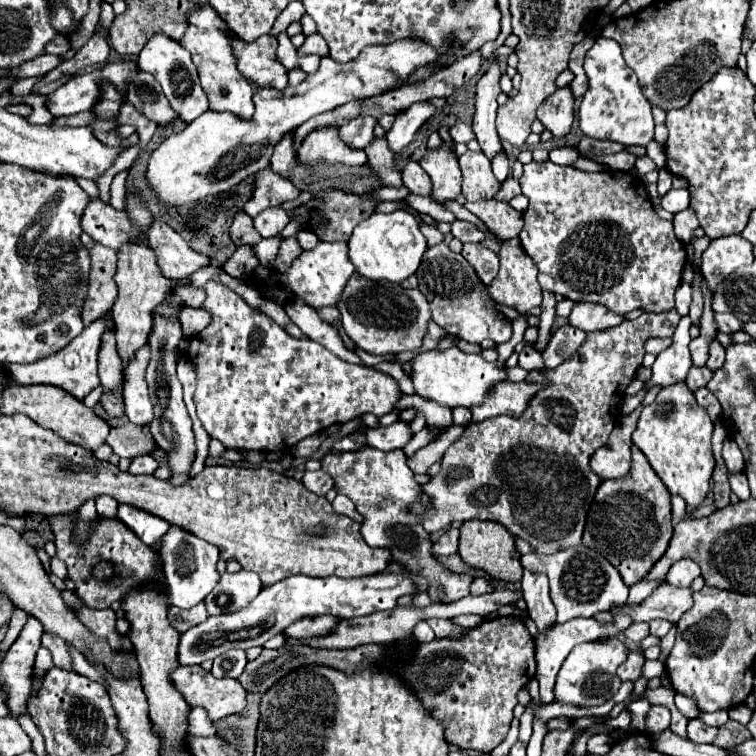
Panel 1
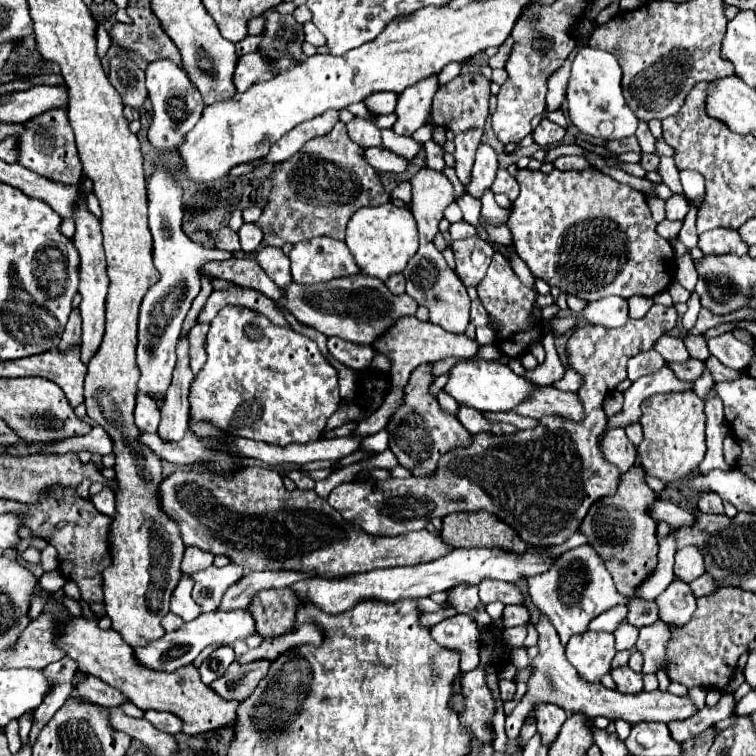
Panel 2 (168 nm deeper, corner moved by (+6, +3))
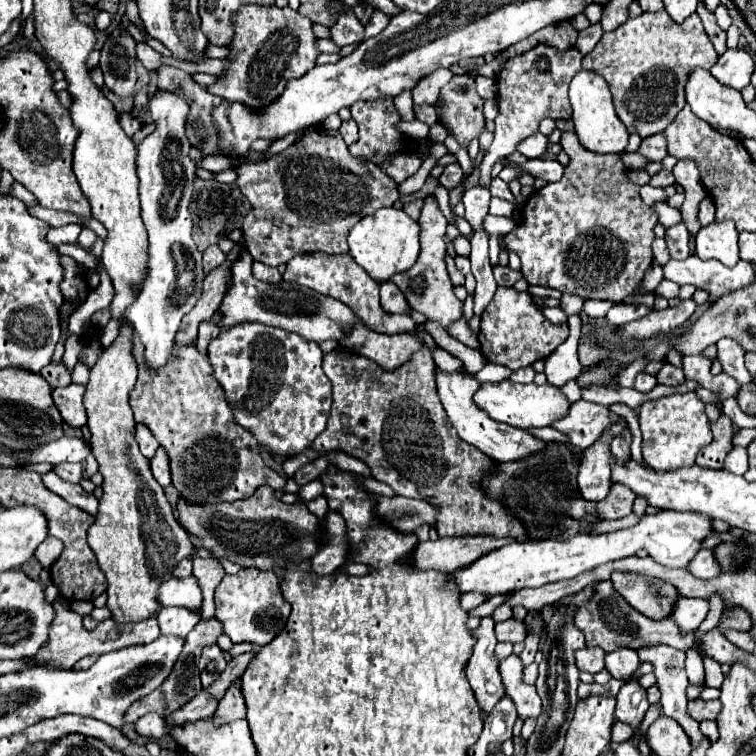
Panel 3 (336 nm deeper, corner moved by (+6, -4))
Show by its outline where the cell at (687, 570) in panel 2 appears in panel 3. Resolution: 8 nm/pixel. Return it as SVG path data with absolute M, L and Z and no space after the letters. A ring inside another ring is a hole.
M701 549L689 565L689 571L699 579L711 579L721 573L721 567L711 549Z

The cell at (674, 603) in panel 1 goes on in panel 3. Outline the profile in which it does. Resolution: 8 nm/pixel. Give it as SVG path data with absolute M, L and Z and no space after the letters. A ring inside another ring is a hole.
M681 597L679 605L675 605L675 613L671 619L679 625L679 629L697 629L701 621L709 613L709 601L707 599L687 599Z

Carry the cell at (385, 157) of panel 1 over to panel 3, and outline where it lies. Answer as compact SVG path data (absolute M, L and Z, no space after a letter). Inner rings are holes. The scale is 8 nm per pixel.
M353 119L343 121L341 127L339 127L339 133L341 133L341 137L343 137L343 141L345 141L347 145L351 145L351 143L359 137L359 135L357 135L357 125L355 125Z

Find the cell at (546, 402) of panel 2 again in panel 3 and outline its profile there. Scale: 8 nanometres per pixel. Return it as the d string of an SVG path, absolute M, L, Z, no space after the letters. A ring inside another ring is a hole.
M581 399L573 403L571 413L563 417L563 421L555 421L553 427L569 435L569 443L577 449L587 449L605 435L605 431L611 427L611 421L607 407Z

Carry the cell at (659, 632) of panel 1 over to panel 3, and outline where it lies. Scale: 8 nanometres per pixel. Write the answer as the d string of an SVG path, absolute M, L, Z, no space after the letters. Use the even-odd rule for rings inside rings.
M659 645L655 649L641 649L637 651L639 653L639 659L645 663L649 661L653 665L653 673L657 675L657 687L661 689L661 705L663 705L663 715L665 717L671 717L675 719L681 729L687 733L689 741L691 741L691 749L695 749L705 737L703 733L699 731L699 723L693 721L689 715L687 715L687 697L685 697L685 689L689 685L687 681L687 673L685 673L685 653L679 651L679 649L671 649L671 647L665 647L665 645Z

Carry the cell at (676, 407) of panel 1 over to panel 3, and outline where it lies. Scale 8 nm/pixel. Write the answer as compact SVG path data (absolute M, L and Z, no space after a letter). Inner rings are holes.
M673 393L653 401L645 401L639 413L641 433L643 433L643 461L661 471L673 471L679 467L695 465L695 455L701 447L711 443L709 419L705 415L705 405L697 393Z

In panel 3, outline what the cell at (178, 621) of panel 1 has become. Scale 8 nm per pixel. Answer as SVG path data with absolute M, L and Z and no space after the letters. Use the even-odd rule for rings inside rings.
M55 603L55 611L57 611L57 615L49 629L49 641L37 653L37 659L45 661L45 665L49 665L49 667L65 667L67 669L67 667L73 667L85 655L93 655L93 653L103 655L103 653L111 653L115 649L123 649L129 645L151 643L159 637L157 619L145 619L145 621L137 621L131 625L121 625L121 623L107 619L107 621L101 621L93 631L87 631L81 625L81 617L75 611L65 609L63 603Z

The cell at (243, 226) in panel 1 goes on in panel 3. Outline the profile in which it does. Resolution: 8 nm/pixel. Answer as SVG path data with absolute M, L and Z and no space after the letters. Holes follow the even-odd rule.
M217 245L207 247L203 253L203 273L207 275L211 269L215 269L215 265L221 265L223 257L227 257L227 255Z

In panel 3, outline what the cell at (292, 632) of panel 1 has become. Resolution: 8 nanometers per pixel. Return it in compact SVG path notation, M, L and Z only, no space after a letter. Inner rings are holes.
M245 567L235 575L225 575L223 581L215 589L215 619L223 625L223 633L229 635L229 639L233 643L247 641L247 643L255 643L255 645L267 645L275 635L279 635L283 631L283 625L285 625L289 613L291 613L291 605L283 599L281 589L279 589L279 579L271 569L261 571L261 569Z

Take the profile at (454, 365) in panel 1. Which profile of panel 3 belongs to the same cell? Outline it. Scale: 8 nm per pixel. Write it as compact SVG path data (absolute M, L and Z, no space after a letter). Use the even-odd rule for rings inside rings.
M503 381L497 385L485 383L475 393L475 403L485 409L491 419L519 427L519 429L531 429L531 427L549 427L551 423L563 419L569 413L569 399L561 393L561 389L553 385L521 385L513 381Z

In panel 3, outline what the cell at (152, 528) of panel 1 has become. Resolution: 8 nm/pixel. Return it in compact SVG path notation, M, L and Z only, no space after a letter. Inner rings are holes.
M53 471L41 475L41 479L43 479L43 485L45 485L49 491L53 491L53 493L59 495L59 497L63 497L67 503L71 503L71 505L75 505L75 507L79 507L79 509L83 509L83 511L87 511L87 513L91 513L91 515L97 513L99 501L97 501L91 493L83 491L81 485L67 483L67 481L63 481L61 477L57 477Z

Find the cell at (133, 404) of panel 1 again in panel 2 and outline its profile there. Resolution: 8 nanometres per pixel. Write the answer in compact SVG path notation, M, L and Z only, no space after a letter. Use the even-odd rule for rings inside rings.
M137 394L137 404L135 404L135 424L139 430L147 430L147 432L157 432L159 428L159 408L155 406L151 396L145 394Z

